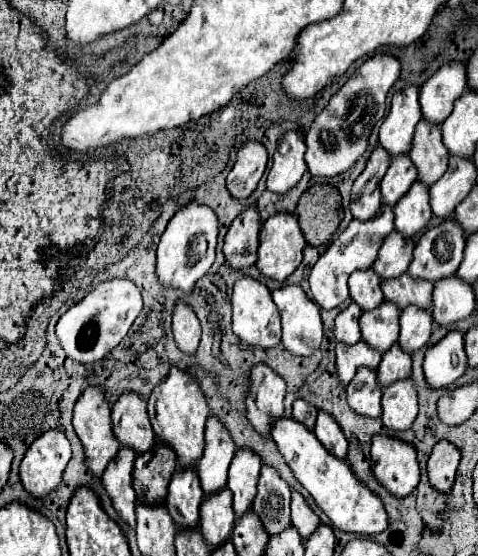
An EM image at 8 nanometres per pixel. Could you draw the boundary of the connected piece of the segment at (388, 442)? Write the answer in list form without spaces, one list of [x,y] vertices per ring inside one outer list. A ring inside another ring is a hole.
[[[373,435],[371,465],[379,483],[399,497],[407,497],[421,479],[417,449],[413,443],[395,437]]]

